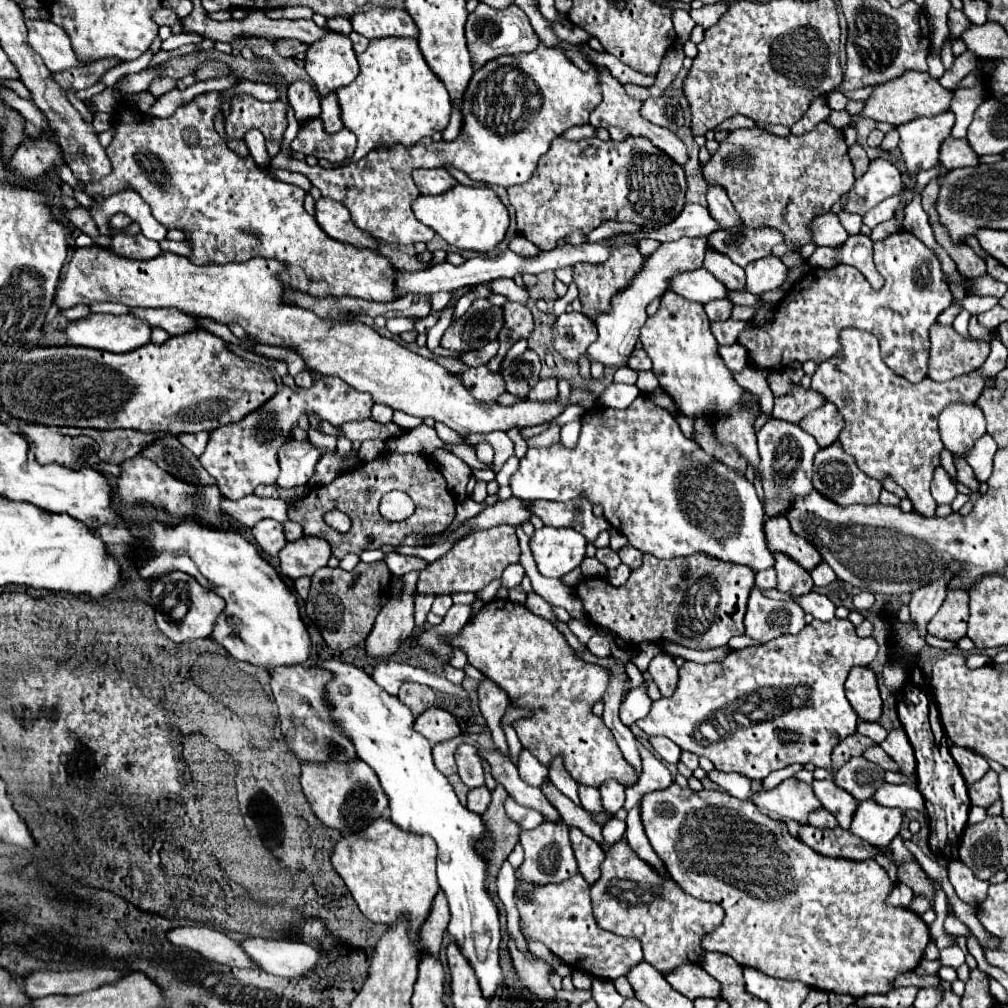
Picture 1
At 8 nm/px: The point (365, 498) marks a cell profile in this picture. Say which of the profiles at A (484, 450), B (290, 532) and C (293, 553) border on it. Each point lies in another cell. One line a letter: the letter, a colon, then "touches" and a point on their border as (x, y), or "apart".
A: apart
B: touches (298, 524)
C: touches (323, 539)

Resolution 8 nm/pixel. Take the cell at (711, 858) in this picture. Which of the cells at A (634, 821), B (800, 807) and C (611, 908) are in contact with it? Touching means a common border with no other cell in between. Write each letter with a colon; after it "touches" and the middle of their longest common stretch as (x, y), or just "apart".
A: touches (650, 843)
B: touches (764, 813)
C: touches (702, 900)

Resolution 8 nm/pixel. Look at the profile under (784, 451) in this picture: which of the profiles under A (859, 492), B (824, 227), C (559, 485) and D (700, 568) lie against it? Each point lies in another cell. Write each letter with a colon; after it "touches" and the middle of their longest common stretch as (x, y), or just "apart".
A: touches (813, 469)
B: apart
C: touches (764, 511)
D: apart

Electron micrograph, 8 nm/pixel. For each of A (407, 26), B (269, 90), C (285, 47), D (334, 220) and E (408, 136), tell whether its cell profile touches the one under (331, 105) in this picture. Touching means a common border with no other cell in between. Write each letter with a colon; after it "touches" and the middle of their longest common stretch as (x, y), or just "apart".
A: apart
B: apart
C: apart
D: apart
E: touches (339, 110)

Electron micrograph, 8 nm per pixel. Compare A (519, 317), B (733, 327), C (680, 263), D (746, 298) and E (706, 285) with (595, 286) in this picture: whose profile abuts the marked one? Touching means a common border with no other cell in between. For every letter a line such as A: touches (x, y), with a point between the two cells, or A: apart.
A: apart
B: apart
C: touches (619, 292)
D: apart
E: apart

